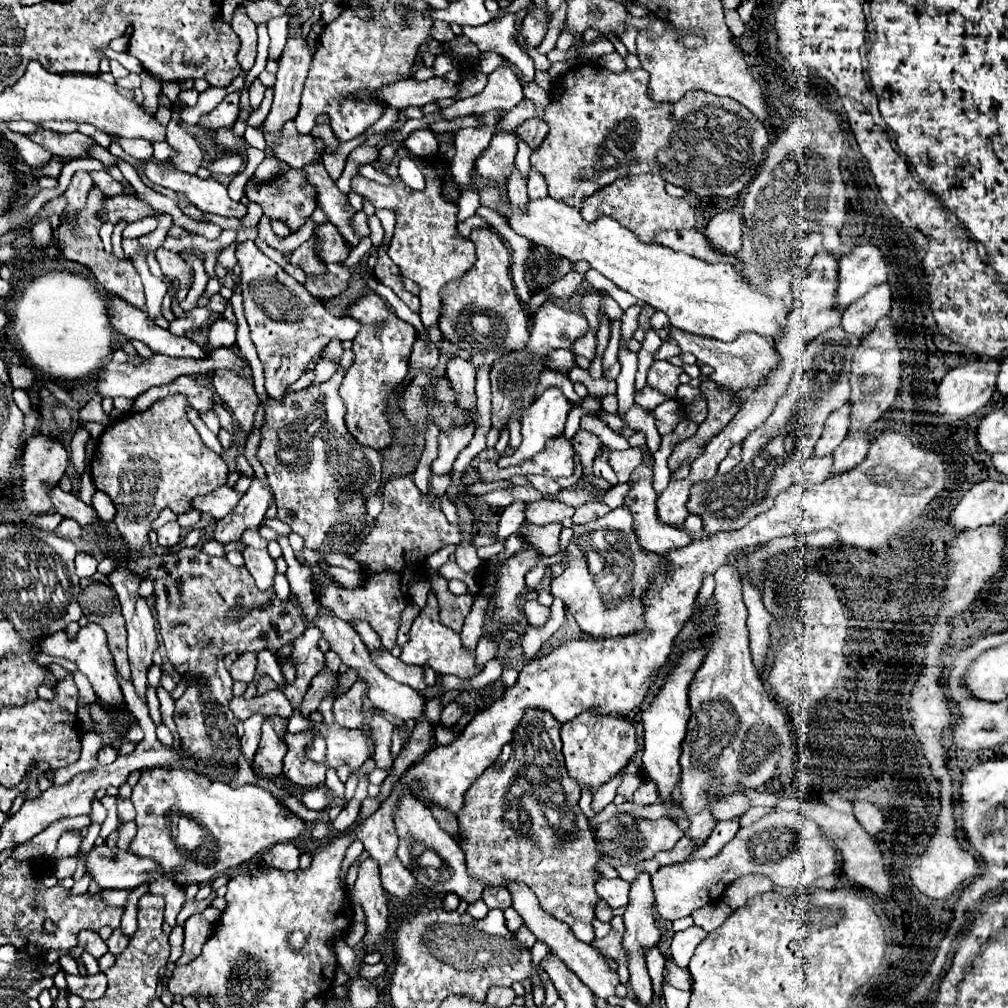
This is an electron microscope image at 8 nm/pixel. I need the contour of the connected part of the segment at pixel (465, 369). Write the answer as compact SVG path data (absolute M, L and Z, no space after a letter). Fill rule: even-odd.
M450 355L446 363L446 373L452 379L454 389L458 391L460 399L458 405L462 409L472 409L476 405L476 395L474 395L474 365L468 363L466 357L460 355Z

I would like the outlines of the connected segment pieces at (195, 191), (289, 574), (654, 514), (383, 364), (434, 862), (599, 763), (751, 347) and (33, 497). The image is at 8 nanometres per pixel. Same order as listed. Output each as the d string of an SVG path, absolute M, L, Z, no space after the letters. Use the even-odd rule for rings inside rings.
M146 161L146 177L162 187L184 191L188 199L206 213L216 213L224 217L242 219L248 215L248 207L242 201L232 201L224 185L216 179L200 179L198 175L182 171L162 171L154 163Z
M280 537L278 539L280 547L282 547L282 553L284 553L284 559L288 563L288 571L286 571L286 579L290 583L290 591L292 591L292 597L296 601L300 601L302 605L302 611L304 611L304 617L308 621L314 621L316 619L316 591L314 591L314 577L310 573L308 567L300 565L288 539L286 537Z
M652 455L646 457L646 461L632 473L632 481L634 481L634 487L630 489L630 493L626 495L624 503L628 503L632 515L634 515L634 527L636 527L636 535L640 539L640 545L646 549L646 551L652 551L652 553L668 553L672 549L682 549L686 545L690 545L694 541L694 537L682 529L682 527L670 527L670 525L664 525L658 517L658 509L656 509L656 499L658 495L654 493L652 489Z
M370 293L362 297L358 303L354 303L348 309L348 315L364 323L364 329L354 339L352 351L356 357L340 385L340 397L346 405L346 427L358 443L380 451L390 443L390 427L384 415L386 399L392 397L396 387L406 381L408 357L410 357L410 349L412 349L412 343L416 341L418 331L410 323L396 317L376 293ZM382 321L384 321L384 327L376 331L378 323Z
M410 793L400 795L400 807L394 813L396 831L400 835L400 847L398 857L402 865L418 879L418 883L432 893L454 893L460 901L466 901L468 905L482 899L482 891L488 887L488 883L474 879L468 873L468 867L464 863L464 851L460 851L458 843L436 823L432 811L418 803Z
M588 709L562 725L562 743L568 775L572 775L582 789L598 789L602 783L620 773L636 753L636 731L634 723L628 717L622 717L618 713L598 715L594 709Z
M670 329L670 337L674 337L682 349L682 353L692 353L698 361L714 367L714 373L710 375L712 381L732 389L732 391L740 391L740 389L752 389L756 391L758 387L764 385L766 377L780 365L780 355L774 349L774 345L770 347L770 341L756 335L756 333L744 333L738 335L734 341L718 341L718 339L708 339L708 337L700 337L700 335L692 335L680 329Z
M32 435L24 445L24 503L32 513L52 511L46 495L46 483L56 485L66 471L68 451L60 439L48 435Z

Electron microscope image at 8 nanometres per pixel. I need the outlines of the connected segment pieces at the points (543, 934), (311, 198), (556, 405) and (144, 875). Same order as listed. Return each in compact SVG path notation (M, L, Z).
M506 883L506 887L508 887L508 891L512 893L512 907L520 913L520 917L522 917L524 923L526 923L526 927L536 935L536 939L538 939L538 941L544 941L544 943L550 947L550 951L556 953L556 955L564 961L564 965L566 965L570 971L574 971L574 973L578 975L578 979L580 979L584 985L588 985L588 987L592 989L592 993L594 993L596 997L602 997L602 999L614 997L614 995L616 995L614 991L616 991L616 985L620 983L620 979L618 979L618 973L616 973L616 971L610 971L610 967L604 963L602 955L600 955L592 945L582 943L580 939L576 939L566 923L562 923L562 921L554 919L552 915L548 915L548 913L540 907L536 895L532 893L532 889L530 889L528 885L524 885L524 883Z
M284 165L276 181L262 189L248 187L246 197L260 203L266 217L284 221L292 231L296 231L316 207L316 191L308 187L304 171Z
M548 387L524 413L522 417L522 443L512 455L500 457L498 465L508 467L524 459L530 459L544 449L550 435L560 435L564 431L566 417L572 405L564 397L560 387Z
M106 845L92 847L86 853L86 873L92 881L100 883L100 889L134 889L144 881L168 877L156 867L152 859L140 859L130 851L112 851Z

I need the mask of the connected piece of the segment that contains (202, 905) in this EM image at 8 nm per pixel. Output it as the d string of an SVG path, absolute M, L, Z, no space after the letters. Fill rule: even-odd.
M208 897L208 899L204 899L204 901L186 901L184 903L184 907L182 907L182 911L178 913L178 923L180 925L184 925L184 921L188 919L188 917L192 917L194 913L202 913L206 907L208 907L208 903L212 901L212 897Z

